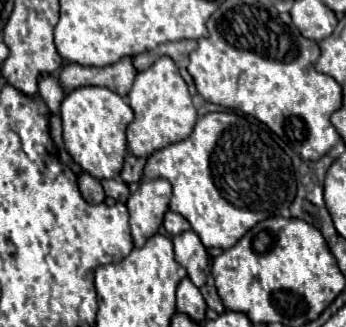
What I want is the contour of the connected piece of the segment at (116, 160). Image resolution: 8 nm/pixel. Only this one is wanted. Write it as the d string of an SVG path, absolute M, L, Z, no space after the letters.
M80 87L64 97L60 115L70 157L96 179L116 179L126 155L126 127L134 119L132 107L106 87Z

